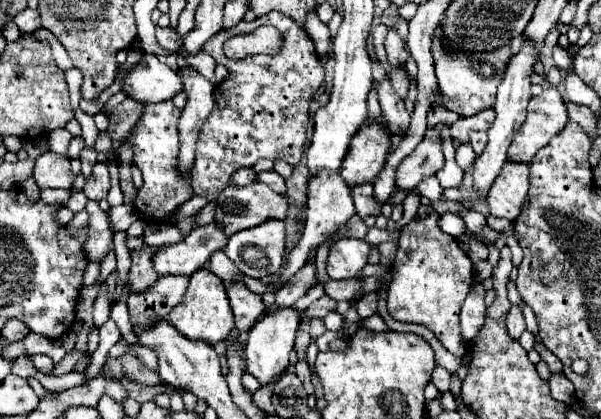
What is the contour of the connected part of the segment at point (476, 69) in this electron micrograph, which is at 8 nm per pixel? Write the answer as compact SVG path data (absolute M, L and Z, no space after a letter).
M439 30L435 34L433 60L435 60L435 72L437 72L437 80L439 80L439 90L445 96L447 110L453 110L453 112L457 112L461 116L473 116L473 114L477 114L481 110L493 108L497 86L503 80L503 74L505 74L509 58L511 58L511 48L503 46L503 48L493 50L493 52L475 52L475 54L465 52L465 56L463 56L463 52L455 54L455 50L441 46L437 36L439 36Z

